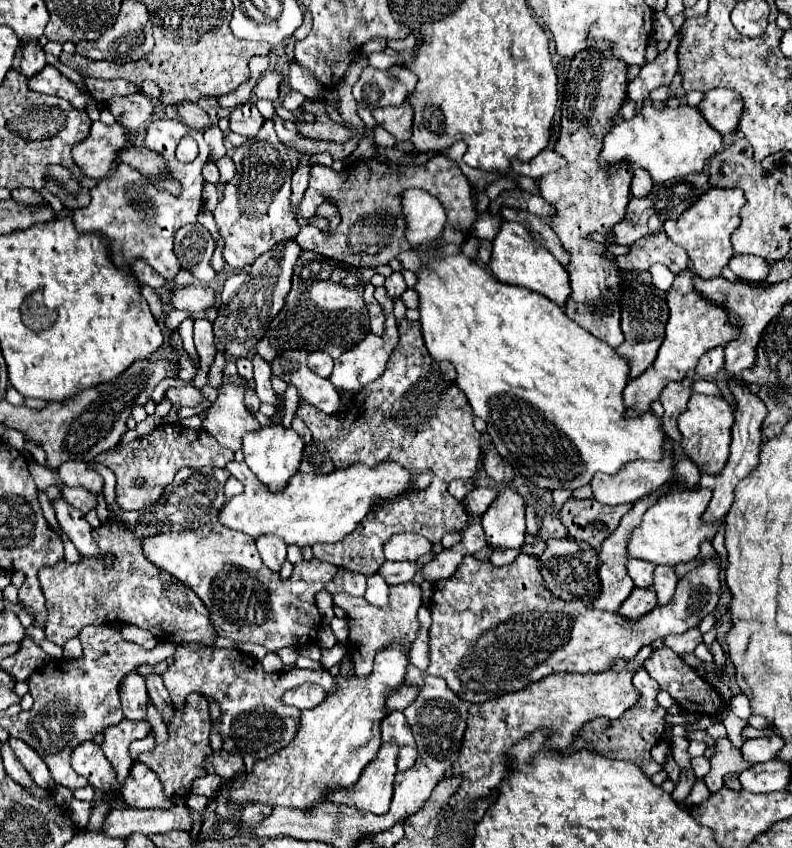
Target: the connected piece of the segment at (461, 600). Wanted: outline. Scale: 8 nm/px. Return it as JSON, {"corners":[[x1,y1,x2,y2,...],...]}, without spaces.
{"corners":[[521,553,513,563,503,567,493,567,489,561,477,561,475,557,465,557,457,571,449,579,435,583,429,611,433,617,429,629,431,663,427,675,443,677,453,693,469,703,485,703,493,697,519,691,533,681,541,681,553,673,601,673,607,671,617,659,633,659,641,647,651,645,655,639,667,637,671,633,685,633,697,627,699,621,709,615,719,601,719,557,705,559,697,569,679,579,677,591,667,605,655,607,641,619,627,619,619,613,591,609,581,601,561,601,547,593,541,575,539,559,535,555]]}

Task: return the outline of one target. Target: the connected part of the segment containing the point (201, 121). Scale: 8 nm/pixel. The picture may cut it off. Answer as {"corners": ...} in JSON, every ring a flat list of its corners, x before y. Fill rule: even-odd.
{"corners":[[181,101,175,105,177,115,193,129,205,129,209,125,215,123,215,117,211,117,209,113,205,113,199,105,191,103,191,101]]}

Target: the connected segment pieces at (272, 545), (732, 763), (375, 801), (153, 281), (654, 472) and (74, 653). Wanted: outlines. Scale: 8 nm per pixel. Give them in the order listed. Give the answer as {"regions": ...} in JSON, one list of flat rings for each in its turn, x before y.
{"regions":[[[261,535,255,539,255,545,259,549,263,563,271,571,279,571,285,561,285,555,287,555,285,541,281,541,281,537,277,537,277,535]],[[727,737,717,739,715,747,717,747,717,755,710,758,711,769,709,775,705,777,705,783,709,785,709,791,711,793,717,793,723,787,725,777,737,775,743,769,749,769,751,767,751,763,747,763,743,759,741,751,737,747,733,747]],[[383,745,351,789,329,789,325,801,383,815,389,811,397,773,397,745]],[[137,259,137,263,133,263,133,271,141,285,149,285,153,289,159,289,165,285,165,279,155,269,151,269,143,259]],[[665,437,665,455,661,461,629,461,625,463,615,475,605,475,605,473,595,473,591,479,591,487,595,493,595,499,605,503,605,505,621,505,621,503,635,503,637,499,657,491,663,483,673,479,673,453,675,453,675,443]],[[78,637,69,639,65,645,63,645,63,657,65,659,76,659,81,657,83,654,82,645]]]}

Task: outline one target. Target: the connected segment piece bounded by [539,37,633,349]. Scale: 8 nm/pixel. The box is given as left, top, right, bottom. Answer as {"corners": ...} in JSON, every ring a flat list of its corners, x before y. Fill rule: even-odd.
{"corners":[[589,37,587,49,577,53,567,69,567,85,561,107,561,133,555,145,555,151,563,155,569,165,539,179,541,197,557,211,557,215,551,217,551,229,571,253,571,263,567,267,571,295,563,311,577,325,613,349,623,343,623,333,619,327,621,275,613,259,603,259,607,247,589,241,589,235,609,233,609,229,625,217,625,207,629,203,629,185,633,177,631,165,621,161,621,165,617,163,603,167,599,163,603,139,613,127,613,119,625,101,627,83,627,63,613,57,611,43]]}

